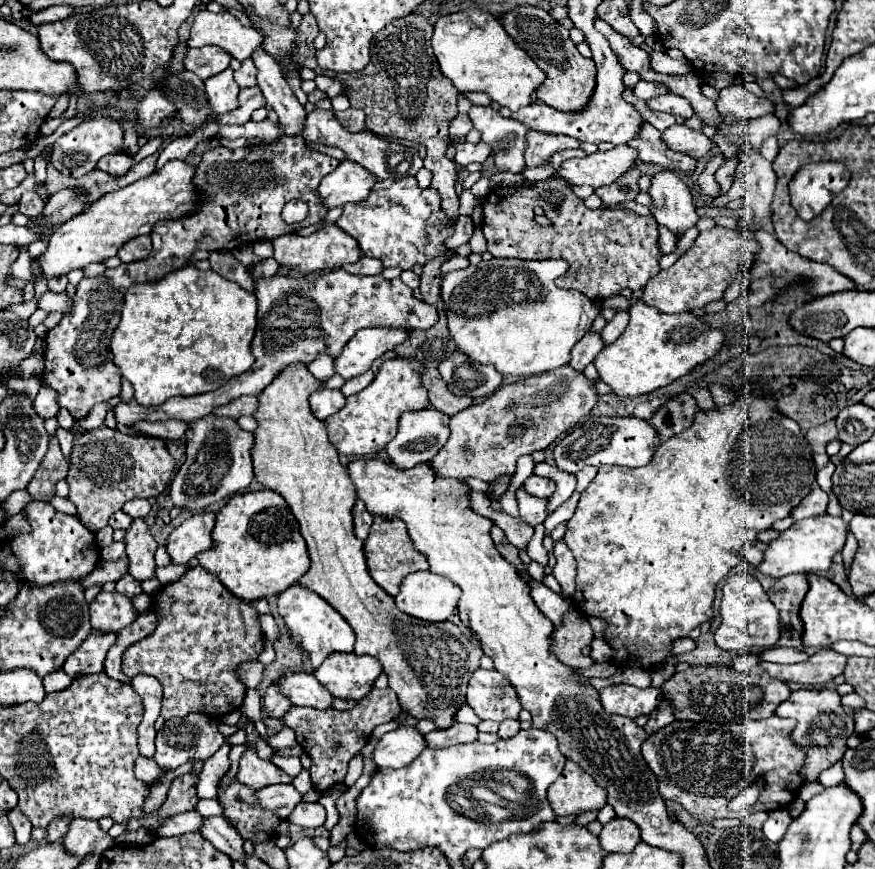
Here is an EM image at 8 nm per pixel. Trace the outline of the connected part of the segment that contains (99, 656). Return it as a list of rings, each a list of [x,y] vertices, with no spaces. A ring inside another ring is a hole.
[[[92,631],[88,639],[66,659],[62,669],[74,679],[88,673],[100,673],[102,661],[106,661],[106,653],[114,645],[114,641],[116,633]]]

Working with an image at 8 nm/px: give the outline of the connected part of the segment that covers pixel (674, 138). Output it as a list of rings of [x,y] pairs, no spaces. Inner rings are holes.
[[[674,125],[674,129],[666,129],[662,133],[662,141],[666,141],[666,147],[672,151],[686,153],[694,159],[706,157],[708,151],[712,149],[712,139],[708,139],[702,133],[692,131],[686,125]]]

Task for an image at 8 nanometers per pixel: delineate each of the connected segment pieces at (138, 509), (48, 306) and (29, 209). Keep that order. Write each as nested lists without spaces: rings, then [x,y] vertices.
[[[134,499],[134,501],[128,501],[124,507],[124,513],[128,513],[130,517],[146,517],[148,511],[150,511],[150,503],[146,499]]]
[[[46,291],[38,303],[40,309],[44,311],[62,311],[62,313],[68,313],[72,309],[72,303],[70,299],[66,297],[66,293],[62,295],[54,295],[52,291]]]
[[[33,190],[25,192],[19,201],[19,211],[31,221],[35,221],[42,214],[45,202]]]

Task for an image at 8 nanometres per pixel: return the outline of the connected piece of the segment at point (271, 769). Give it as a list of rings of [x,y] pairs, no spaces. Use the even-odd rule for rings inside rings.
[[[246,743],[246,751],[240,757],[240,767],[236,779],[248,785],[250,789],[262,789],[276,783],[292,783],[292,777],[286,775],[280,767],[270,761],[264,761],[256,755],[256,751]]]

